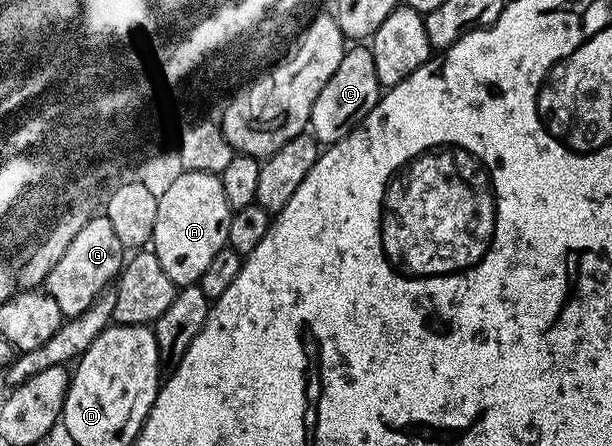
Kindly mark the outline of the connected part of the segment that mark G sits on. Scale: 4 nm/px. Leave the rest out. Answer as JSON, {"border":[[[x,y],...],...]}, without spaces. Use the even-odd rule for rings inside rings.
{"border":[[[93,215],[73,236],[72,243],[65,248],[61,260],[48,272],[44,291],[52,299],[56,299],[56,307],[60,307],[63,318],[69,319],[81,315],[89,308],[94,298],[107,288],[121,273],[124,264],[124,247],[120,239],[116,239],[116,231],[112,223],[108,223],[105,215]]]}

